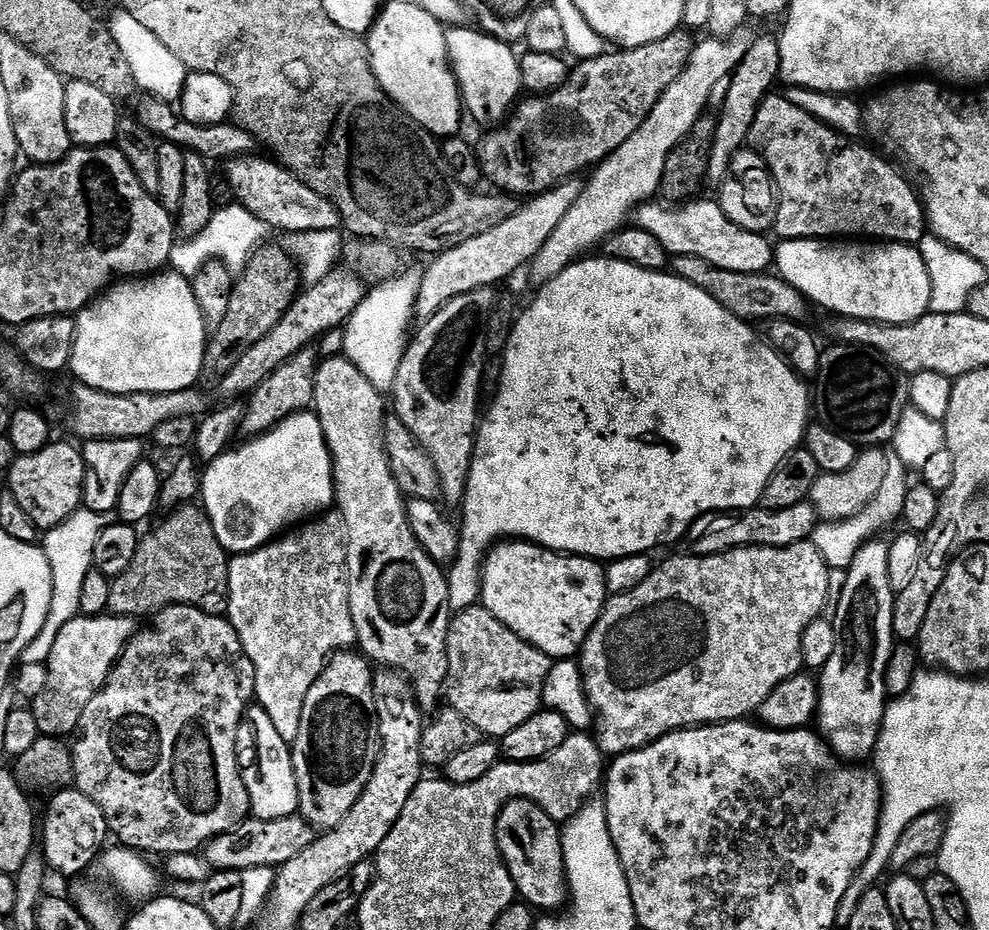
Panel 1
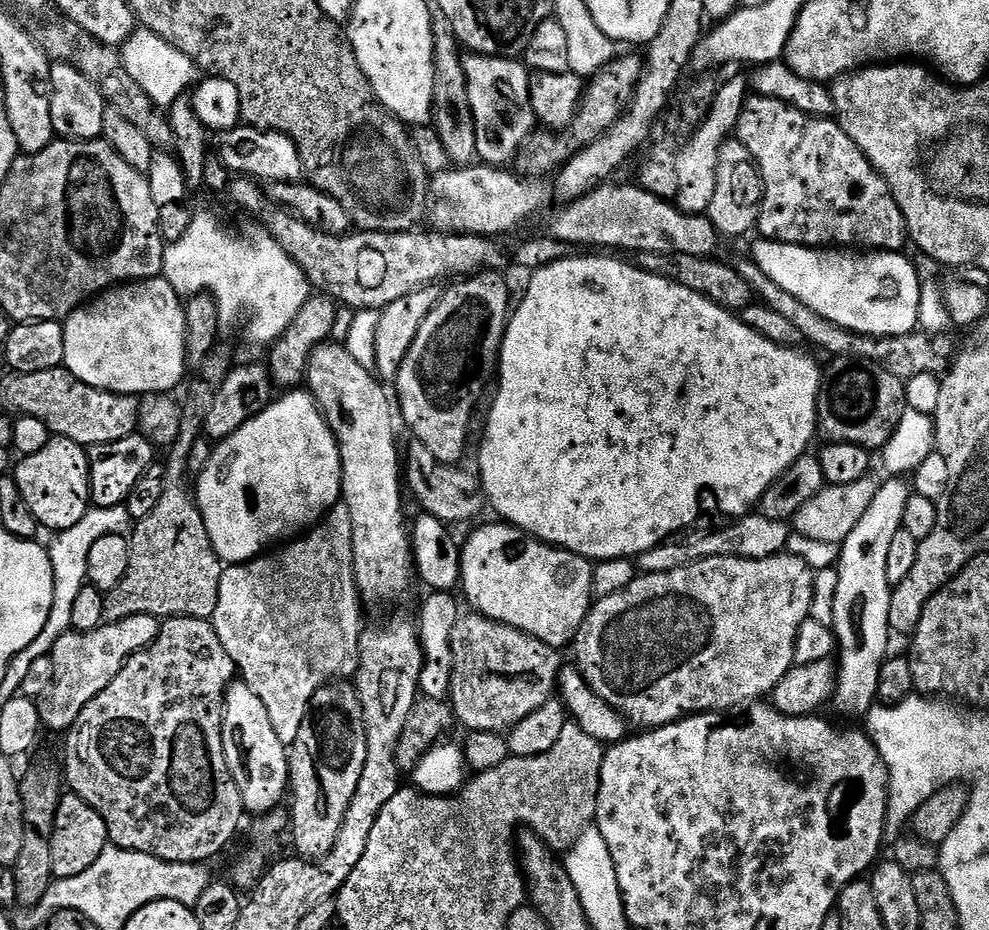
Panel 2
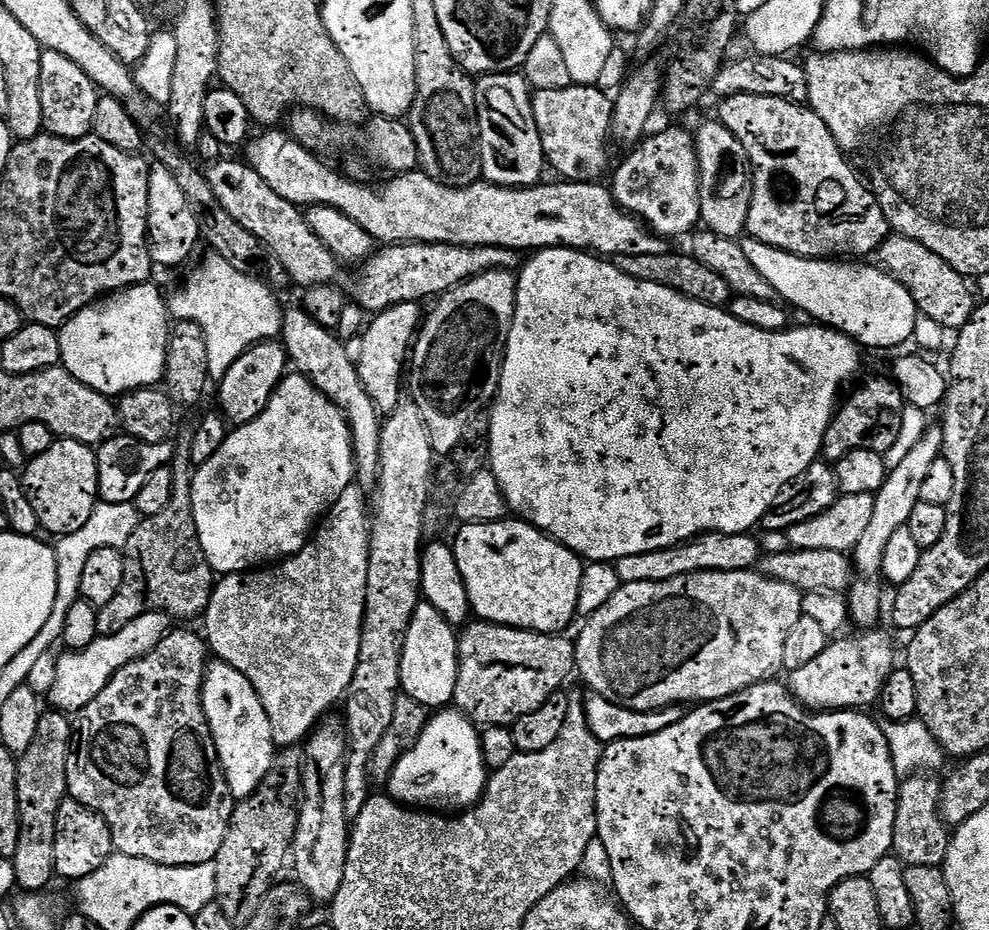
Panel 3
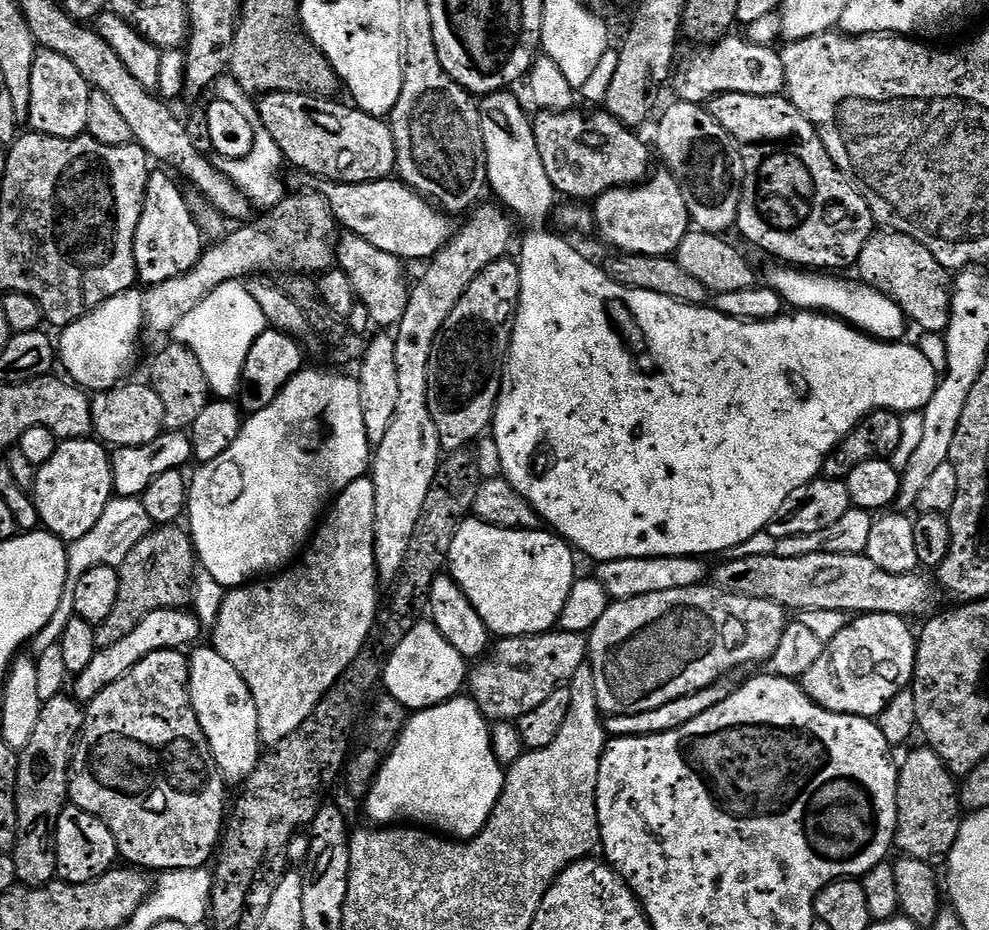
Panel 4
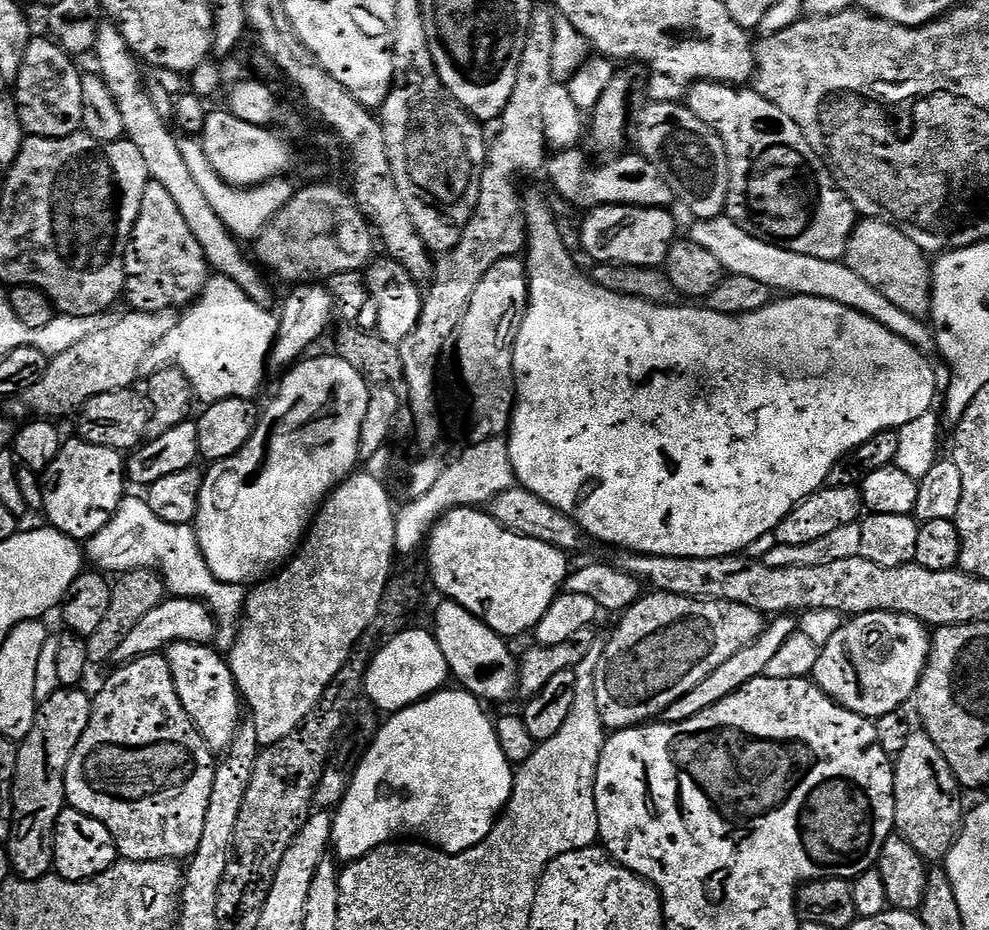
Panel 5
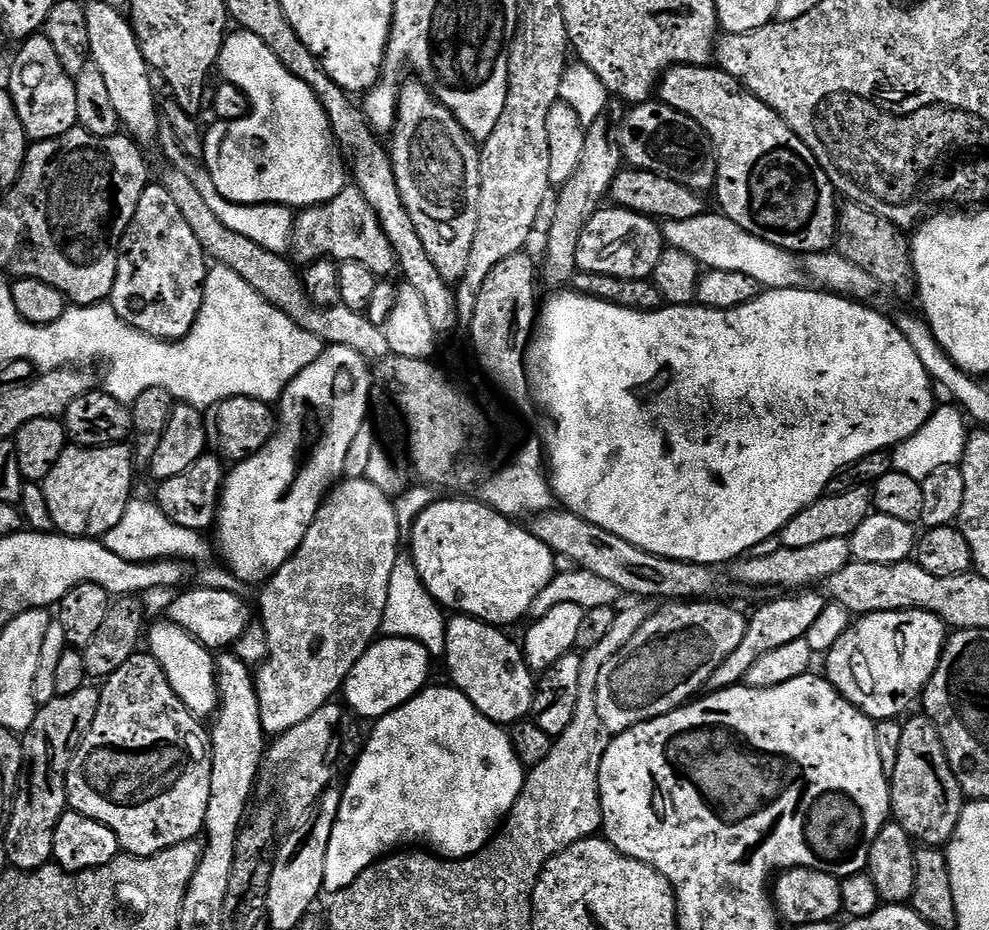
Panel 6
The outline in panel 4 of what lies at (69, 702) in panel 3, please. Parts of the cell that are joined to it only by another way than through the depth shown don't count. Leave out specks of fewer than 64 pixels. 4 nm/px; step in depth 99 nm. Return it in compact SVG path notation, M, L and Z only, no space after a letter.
M167 608L166 610L154 610L154 614L146 614L146 618L142 618L142 622L138 622L138 626L134 626L134 630L130 630L130 634L126 634L126 638L122 638L122 642L114 642L114 646L106 646L97 650L90 666L75 673L75 699L81 702L92 700L98 694L102 694L102 690L106 690L106 686L118 682L118 678L122 678L130 670L134 670L134 666L138 666L138 662L142 662L142 658L146 658L158 650L170 650L171 648L184 650L195 645L199 641L196 639L199 638L200 632L202 633L202 625L196 617L195 611L184 608Z

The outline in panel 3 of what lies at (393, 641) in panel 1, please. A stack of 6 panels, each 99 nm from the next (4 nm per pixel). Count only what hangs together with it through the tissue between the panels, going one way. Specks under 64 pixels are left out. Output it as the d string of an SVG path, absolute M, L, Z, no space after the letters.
M285 307L284 327L282 329L282 343L288 352L291 367L307 380L326 398L330 398L343 412L348 419L348 429L352 432L352 452L356 455L356 475L361 488L372 490L376 487L376 482L380 474L380 431L382 429L382 414L370 402L370 394L366 394L366 386L362 386L362 378L356 369L356 362L353 353L348 353L349 345L340 340L337 333L330 328L324 328L310 314L305 312L303 307Z

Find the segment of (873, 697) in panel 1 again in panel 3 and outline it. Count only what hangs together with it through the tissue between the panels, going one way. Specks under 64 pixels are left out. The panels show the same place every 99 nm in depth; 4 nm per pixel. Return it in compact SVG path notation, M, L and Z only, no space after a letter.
M929 426L924 429L922 438L918 438L918 446L906 454L903 462L898 462L884 479L884 485L876 493L874 502L874 515L870 518L870 526L866 526L865 533L858 541L858 546L854 550L854 568L868 580L857 579L853 583L846 599L848 603L848 614L851 623L857 624L857 629L872 630L877 627L880 620L880 588L872 580L880 580L882 576L882 554L886 554L886 545L890 543L890 538L894 538L894 530L905 527L910 513L914 511L914 506L918 506L922 485L929 472L930 466L941 459L944 450L944 429L940 426Z

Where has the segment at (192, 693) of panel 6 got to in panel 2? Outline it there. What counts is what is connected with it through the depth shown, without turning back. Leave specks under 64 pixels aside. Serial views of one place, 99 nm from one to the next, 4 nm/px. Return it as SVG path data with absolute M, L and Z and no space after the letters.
M234 682L224 695L222 718L222 746L226 754L226 766L242 794L245 813L273 812L285 803L290 788L288 779L288 748L278 742L274 726L270 726L270 714L262 706L262 698L243 682Z

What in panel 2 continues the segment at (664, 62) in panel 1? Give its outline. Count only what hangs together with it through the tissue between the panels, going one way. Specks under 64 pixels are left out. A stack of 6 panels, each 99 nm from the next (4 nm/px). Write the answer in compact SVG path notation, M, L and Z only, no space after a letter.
M622 54L609 61L600 72L587 81L584 95L580 97L580 109L567 129L559 134L552 130L537 131L520 149L514 161L515 171L524 178L544 176L547 172L555 173L574 153L602 138L602 134L606 134L606 130L614 126L616 119L624 115L624 109L632 101L640 76L644 73L644 66L645 61L641 57L639 60L636 56L622 56Z

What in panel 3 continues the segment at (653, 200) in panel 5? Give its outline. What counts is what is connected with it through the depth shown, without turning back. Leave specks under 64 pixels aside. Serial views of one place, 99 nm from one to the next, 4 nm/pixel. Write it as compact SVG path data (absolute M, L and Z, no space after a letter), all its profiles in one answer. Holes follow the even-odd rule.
M572 83L565 88L556 90L535 89L532 92L532 109L534 110L534 122L540 131L540 141L544 158L549 169L557 172L557 177L568 182L596 182L601 179L600 175L608 168L608 140L612 136L612 105L607 91L596 86L585 86ZM596 112L596 128L584 128L592 120Z

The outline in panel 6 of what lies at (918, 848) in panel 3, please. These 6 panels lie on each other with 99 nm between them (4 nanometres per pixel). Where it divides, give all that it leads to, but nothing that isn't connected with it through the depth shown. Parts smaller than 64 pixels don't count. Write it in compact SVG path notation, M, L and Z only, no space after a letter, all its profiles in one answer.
M923 714L911 716L903 721L902 742L898 742L898 762L894 762L894 770L890 773L891 819L900 824L917 845L943 849L952 841L966 797L958 786L958 778L954 778L954 770L946 758L942 738L934 722Z

